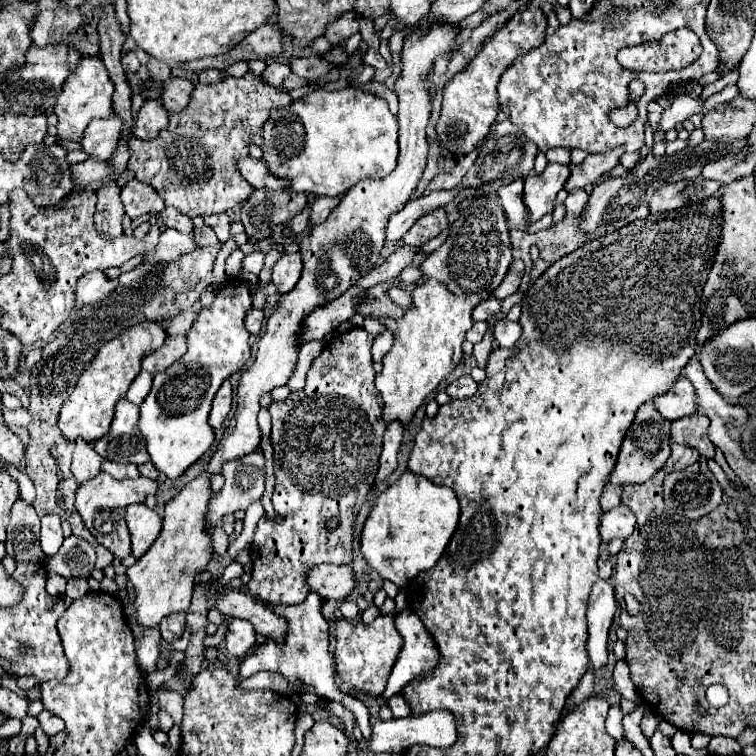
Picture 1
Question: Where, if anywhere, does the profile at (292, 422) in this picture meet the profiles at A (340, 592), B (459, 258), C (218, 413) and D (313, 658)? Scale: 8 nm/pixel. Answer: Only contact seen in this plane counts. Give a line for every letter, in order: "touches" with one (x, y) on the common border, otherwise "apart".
A: touches (320, 564)
B: touches (381, 398)
C: apart
D: touches (292, 604)

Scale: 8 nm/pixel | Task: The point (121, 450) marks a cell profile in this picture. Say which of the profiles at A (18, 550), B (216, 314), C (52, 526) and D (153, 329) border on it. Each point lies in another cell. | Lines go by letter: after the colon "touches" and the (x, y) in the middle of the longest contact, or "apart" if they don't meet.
A: apart
B: touches (143, 434)
C: apart
D: touches (111, 421)

